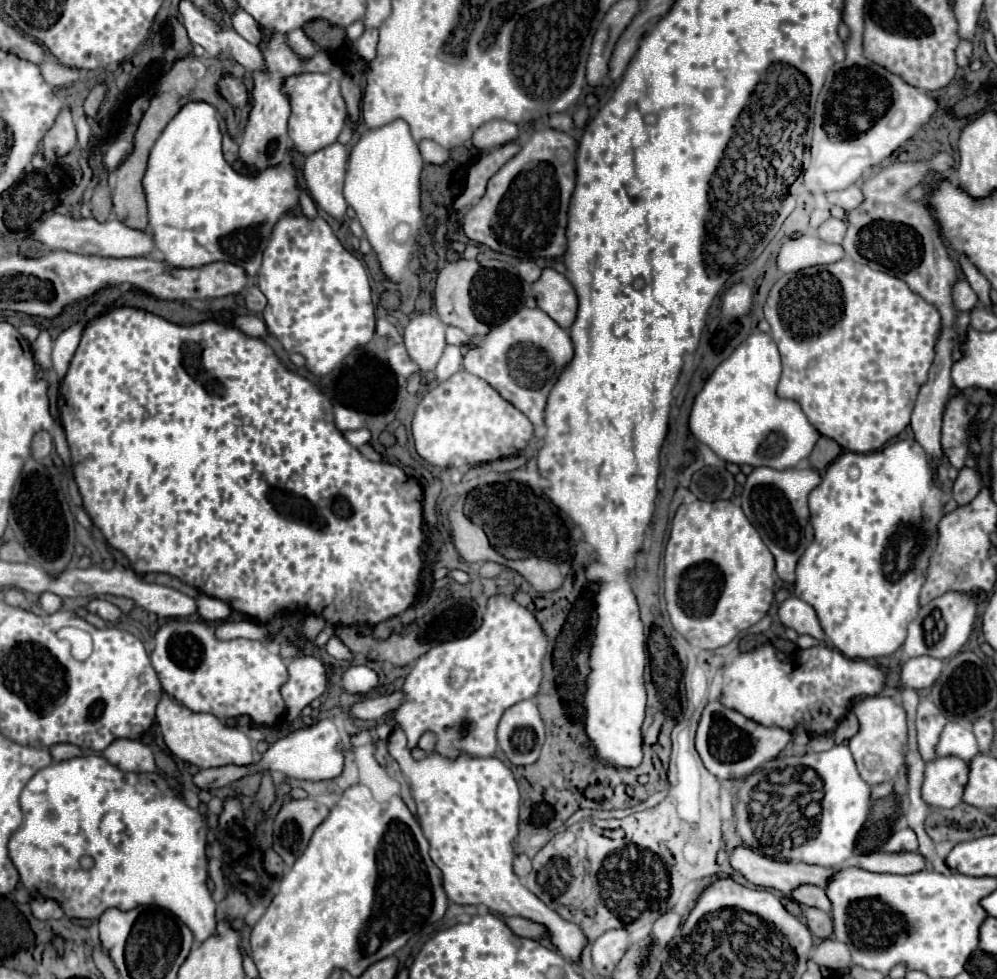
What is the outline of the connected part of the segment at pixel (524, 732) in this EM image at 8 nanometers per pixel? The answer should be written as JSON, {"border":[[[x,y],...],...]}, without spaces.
{"border":[[[521,701],[509,707],[499,721],[497,739],[513,765],[535,763],[545,743],[545,723],[535,701]]]}

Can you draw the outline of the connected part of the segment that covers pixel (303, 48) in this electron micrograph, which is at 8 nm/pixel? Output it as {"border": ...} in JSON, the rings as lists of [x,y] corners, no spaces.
{"border":[[[295,29],[289,33],[289,45],[295,49],[295,53],[299,53],[299,57],[311,57],[317,53],[317,43],[313,43],[303,29]]]}

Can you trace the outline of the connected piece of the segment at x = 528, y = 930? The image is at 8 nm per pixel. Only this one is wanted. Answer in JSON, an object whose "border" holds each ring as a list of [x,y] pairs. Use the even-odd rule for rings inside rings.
{"border":[[[503,917],[505,925],[519,937],[531,937],[531,939],[537,939],[537,937],[545,937],[545,929],[541,925],[535,925],[527,919],[521,919],[521,917]]]}

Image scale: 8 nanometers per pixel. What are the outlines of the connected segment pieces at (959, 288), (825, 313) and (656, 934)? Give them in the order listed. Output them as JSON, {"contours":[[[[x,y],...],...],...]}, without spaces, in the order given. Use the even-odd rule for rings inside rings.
{"contours":[[[[957,281],[953,287],[953,299],[955,299],[955,309],[957,311],[969,311],[977,305],[977,295],[975,291],[969,287],[967,281]]],[[[845,257],[831,265],[783,275],[769,291],[763,311],[783,361],[777,395],[799,401],[809,423],[821,435],[835,439],[845,451],[869,453],[909,425],[915,397],[933,363],[933,343],[941,329],[941,317],[905,281],[867,269],[867,265],[855,265]]],[[[671,909],[655,921],[655,925],[651,929],[651,937],[657,943],[657,947],[663,947],[667,941],[671,941],[671,937],[677,933],[679,927],[681,927],[681,917]]]]}

